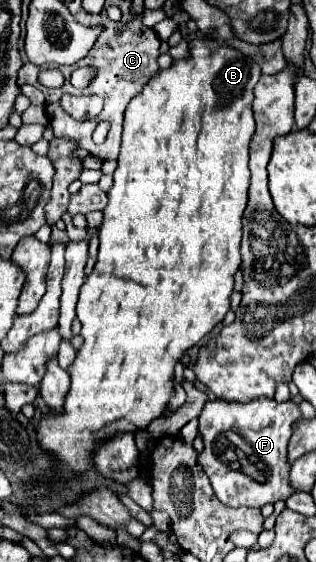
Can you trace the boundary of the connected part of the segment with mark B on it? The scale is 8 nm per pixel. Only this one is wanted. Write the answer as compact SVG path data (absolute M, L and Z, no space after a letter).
M192 39L188 47L190 57L188 59L174 59L172 67L160 69L150 83L144 85L142 93L134 97L124 113L124 133L122 133L122 147L118 157L118 169L114 173L114 185L108 193L108 205L104 209L104 221L100 225L100 251L98 261L94 265L94 271L86 277L86 283L80 289L80 299L76 305L76 315L82 323L82 339L84 345L76 353L74 363L70 365L70 377L72 385L66 395L64 403L64 415L62 413L50 413L46 419L38 425L38 441L40 445L54 453L62 461L62 473L66 477L74 477L78 473L84 473L92 467L92 453L94 443L104 437L112 437L120 431L134 433L136 429L146 429L146 425L162 415L164 407L168 405L168 399L172 395L172 375L174 365L182 357L186 349L196 345L204 335L212 331L216 323L224 319L224 315L230 309L230 293L234 287L234 273L240 267L240 237L242 237L242 213L246 209L248 201L248 189L250 189L250 169L248 169L248 151L250 141L254 135L254 119L252 119L252 89L256 87L262 69L258 69L258 63L254 63L244 53L236 51L228 43L220 43L216 39Z

